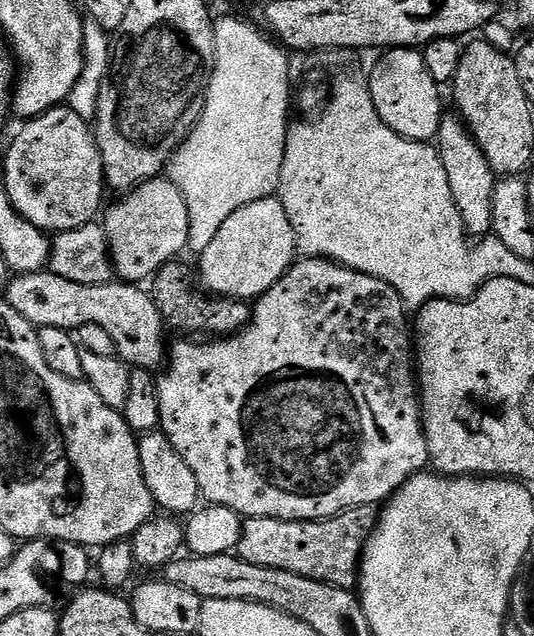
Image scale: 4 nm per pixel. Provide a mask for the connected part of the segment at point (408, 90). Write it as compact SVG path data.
M387 49L368 73L370 98L384 123L409 141L433 142L444 116L440 87L428 75L428 63L424 63L418 49Z

